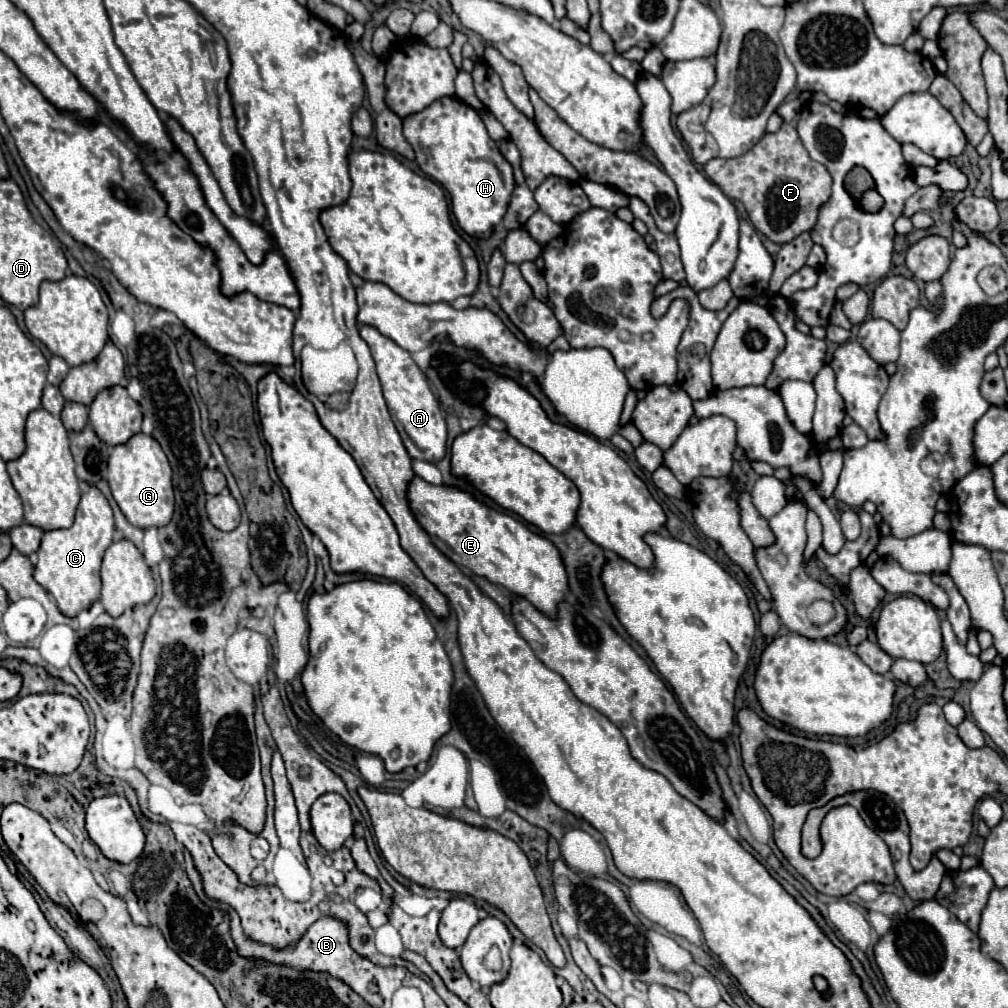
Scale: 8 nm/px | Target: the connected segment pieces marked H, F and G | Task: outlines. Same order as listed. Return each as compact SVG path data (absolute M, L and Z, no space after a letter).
M447 96L403 118L403 136L413 146L419 168L449 192L459 228L469 236L489 238L505 216L515 178L511 164L499 152L497 142L489 138L479 114L463 100Z
M783 124L775 134L765 134L757 146L737 158L713 158L705 164L705 174L731 200L743 202L753 226L777 244L791 242L811 230L817 212L831 196L831 176L827 168L809 158L797 130Z
M133 434L125 444L113 446L109 456L109 486L115 502L125 518L137 528L165 526L173 516L173 484L171 466L159 442L149 434Z

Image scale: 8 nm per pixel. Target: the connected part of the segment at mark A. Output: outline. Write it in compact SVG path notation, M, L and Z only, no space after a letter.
M359 326L359 334L361 334L361 338L369 344L369 348L371 348L371 354L373 354L373 360L375 360L375 364L377 364L377 376L379 376L379 380L381 380L381 386L383 386L383 396L385 396L385 402L387 402L387 406L389 406L389 412L391 412L391 418L393 418L393 422L395 422L395 426L397 426L397 430L399 430L399 434L401 434L401 438L403 438L403 444L405 444L405 448L407 448L407 452L409 452L409 456L413 458L413 460L427 460L427 462L437 462L437 460L441 460L443 456L445 456L445 444L447 444L447 428L445 428L445 418L443 418L443 414L441 414L441 408L439 408L439 402L437 402L436 396L431 392L431 388L429 388L429 384L427 384L427 380L425 380L425 376L423 376L423 372L419 370L418 364L429 364L427 370L430 365L430 359L435 356L435 351L433 350L433 344L438 342L438 340L448 340L445 337L440 336L433 343L431 343L427 348L421 350L421 353L412 354L413 358L411 358L411 354L407 352L407 350L403 350L401 346L397 346L391 338L387 338L387 336L383 336L375 326Z

